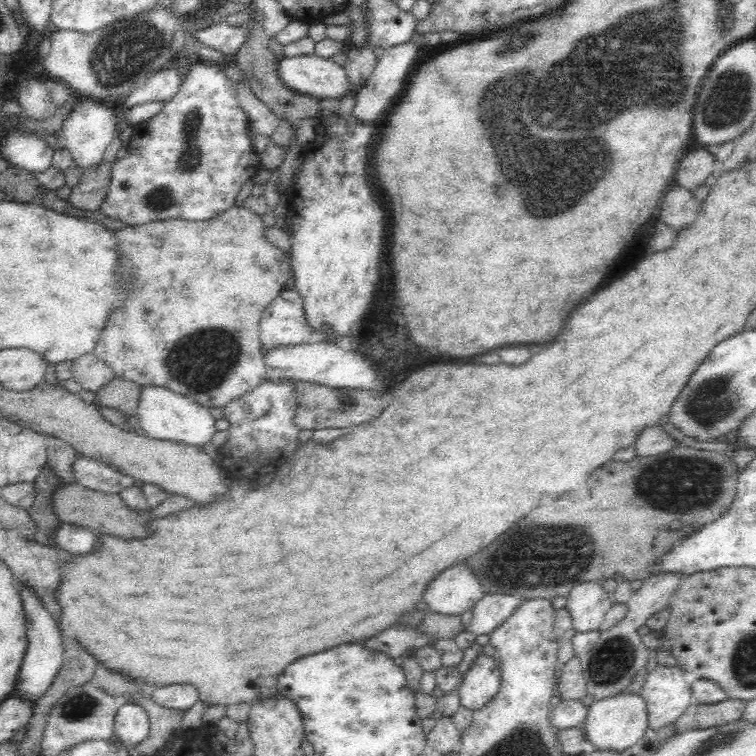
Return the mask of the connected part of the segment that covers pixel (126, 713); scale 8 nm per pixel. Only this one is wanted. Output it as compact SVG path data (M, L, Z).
M126 703L118 708L114 718L114 738L126 746L138 746L149 735L147 712L137 703Z

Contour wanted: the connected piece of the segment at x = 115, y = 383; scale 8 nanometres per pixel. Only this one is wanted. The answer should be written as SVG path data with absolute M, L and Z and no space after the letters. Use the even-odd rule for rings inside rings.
M115 376L95 392L93 402L99 406L117 408L127 416L136 415L142 388L142 385Z

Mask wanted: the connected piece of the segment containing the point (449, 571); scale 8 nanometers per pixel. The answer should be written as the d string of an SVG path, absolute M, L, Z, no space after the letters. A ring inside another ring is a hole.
M456 564L436 574L422 594L427 608L435 613L443 615L462 614L466 610L472 610L474 603L485 595L486 587L480 585L480 581L470 572L466 564Z

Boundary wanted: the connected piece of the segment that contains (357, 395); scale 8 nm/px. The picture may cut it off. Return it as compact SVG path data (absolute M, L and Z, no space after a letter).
M284 379L291 386L291 394L295 398L291 425L306 430L321 428L343 428L359 425L373 419L388 403L389 393L370 387L330 387L326 383L306 381L306 379Z

